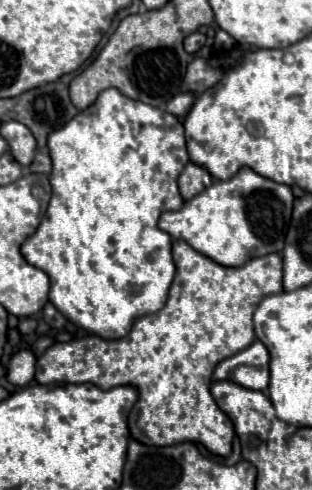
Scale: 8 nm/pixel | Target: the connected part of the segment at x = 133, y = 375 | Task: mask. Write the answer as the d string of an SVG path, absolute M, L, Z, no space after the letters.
M184 240L174 242L172 254L176 276L168 302L160 312L138 318L126 338L102 340L100 336L84 336L50 346L36 360L36 382L90 382L100 390L136 386L138 402L128 424L132 438L148 446L202 442L212 454L228 456L234 424L210 394L212 372L220 360L254 342L252 314L262 296L282 290L282 258L280 254L266 254L252 258L244 266L230 268L196 252Z

